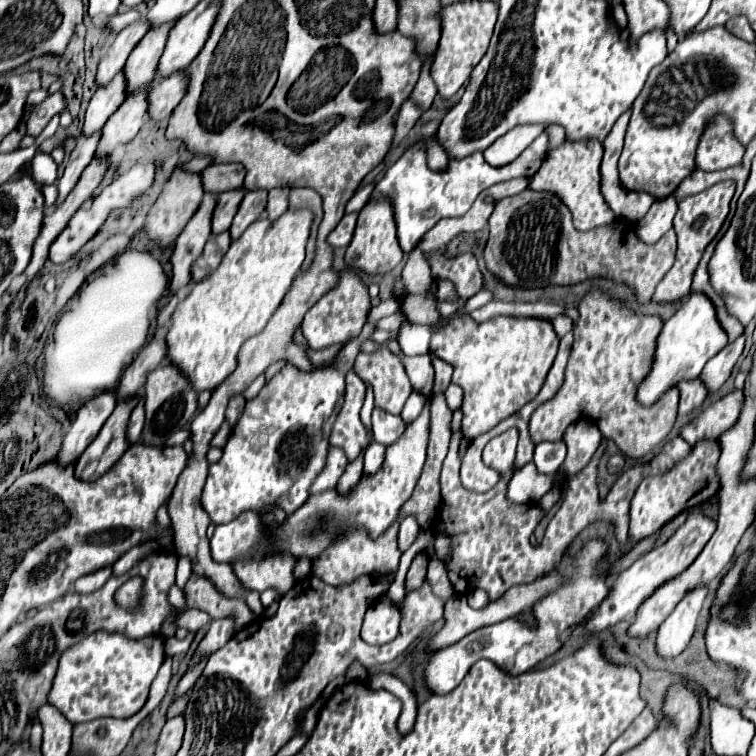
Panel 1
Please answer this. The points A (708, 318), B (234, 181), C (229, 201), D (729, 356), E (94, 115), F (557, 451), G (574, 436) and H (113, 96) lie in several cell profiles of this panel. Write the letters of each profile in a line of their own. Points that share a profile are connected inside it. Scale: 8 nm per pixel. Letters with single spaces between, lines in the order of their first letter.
A
B
C
D
E H
F
G

